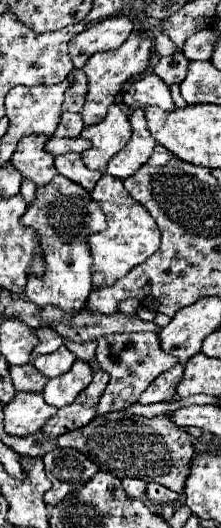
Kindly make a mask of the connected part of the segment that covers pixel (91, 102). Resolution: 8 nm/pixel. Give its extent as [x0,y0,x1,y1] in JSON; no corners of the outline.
[80,34,154,126]

